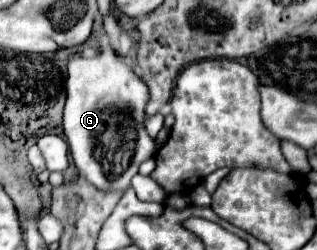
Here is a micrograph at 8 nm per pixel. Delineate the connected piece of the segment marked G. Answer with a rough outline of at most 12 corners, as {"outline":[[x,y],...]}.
{"outline":[[112,50],[68,64],[78,174],[130,188],[154,156],[146,84]]}

